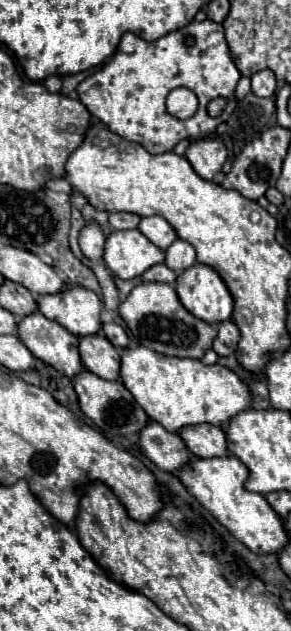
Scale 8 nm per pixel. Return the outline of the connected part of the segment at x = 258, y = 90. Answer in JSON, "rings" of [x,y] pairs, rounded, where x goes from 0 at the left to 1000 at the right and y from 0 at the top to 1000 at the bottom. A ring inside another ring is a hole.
{"rings":[[[904,109],[863,122],[863,144],[890,154],[931,154],[945,147],[945,119]]]}

